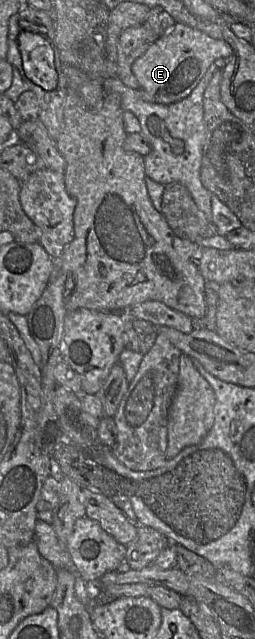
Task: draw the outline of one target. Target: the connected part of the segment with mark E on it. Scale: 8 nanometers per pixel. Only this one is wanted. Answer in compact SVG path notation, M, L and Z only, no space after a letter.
M176 23L132 63L131 70L137 78L138 90L144 100L171 104L187 97L217 59L228 59L232 55L232 47L224 40L212 38L198 29Z

